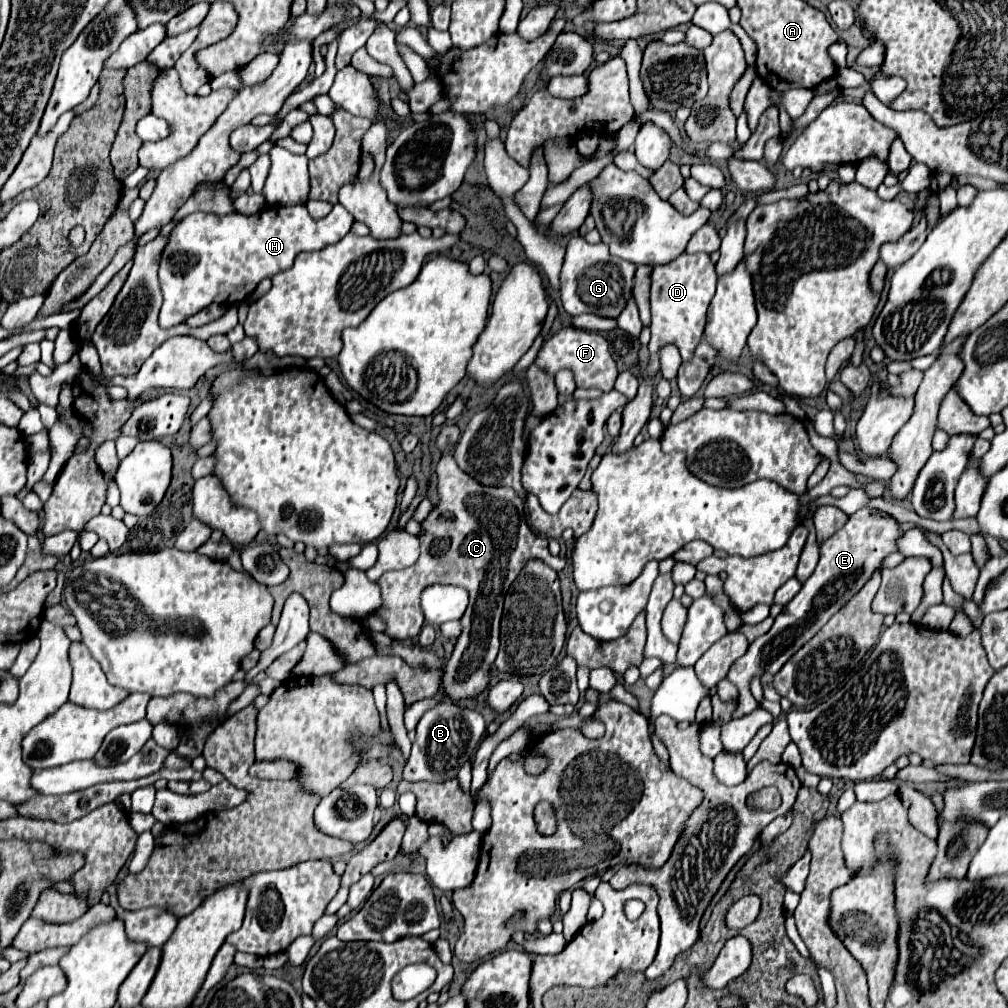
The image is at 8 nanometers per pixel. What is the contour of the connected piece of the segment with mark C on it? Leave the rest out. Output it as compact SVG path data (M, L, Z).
M445 453L437 463L439 505L429 513L423 527L421 557L415 565L399 571L387 571L379 579L383 609L377 611L387 623L387 635L395 641L413 639L423 625L421 591L429 585L459 585L469 591L469 607L461 619L463 633L455 643L449 665L443 669L441 689L451 703L475 699L489 685L489 671L499 651L499 621L503 599L527 559L541 559L555 571L561 571L566 558L553 556L547 549L547 537L531 531L525 517L525 503L511 487L485 487L459 469L455 457Z

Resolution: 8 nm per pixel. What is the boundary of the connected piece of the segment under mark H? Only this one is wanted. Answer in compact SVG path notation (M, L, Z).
M305 205L267 207L255 215L187 215L171 231L171 239L161 257L159 281L165 301L159 325L179 325L211 303L233 305L247 299L259 281L289 269L295 257L303 251L319 251L341 241L351 231L353 223L353 215L341 205L335 205L333 211L319 221L307 213Z

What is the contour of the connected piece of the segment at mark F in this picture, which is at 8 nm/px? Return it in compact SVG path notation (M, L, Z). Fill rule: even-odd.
M563 327L559 333L551 335L543 343L535 363L539 363L539 367L543 367L543 371L551 371L553 375L559 369L571 369L575 373L577 387L597 387L601 391L611 391L613 383L617 379L617 367L609 353L609 343L605 341L605 337L601 333L579 331L573 327Z

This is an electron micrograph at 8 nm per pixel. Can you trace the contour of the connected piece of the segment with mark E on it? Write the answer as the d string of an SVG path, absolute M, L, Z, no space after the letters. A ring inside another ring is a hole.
M861 507L857 513L849 515L847 523L825 543L821 543L819 565L815 573L805 581L801 591L783 607L779 617L774 619L773 627L759 639L755 639L747 653L735 661L729 671L729 681L741 691L739 703L731 719L749 715L759 707L759 702L749 693L749 681L755 675L777 673L869 579L875 571L881 571L883 559L897 549L897 539L903 537L899 523L889 515L877 515L871 507Z

